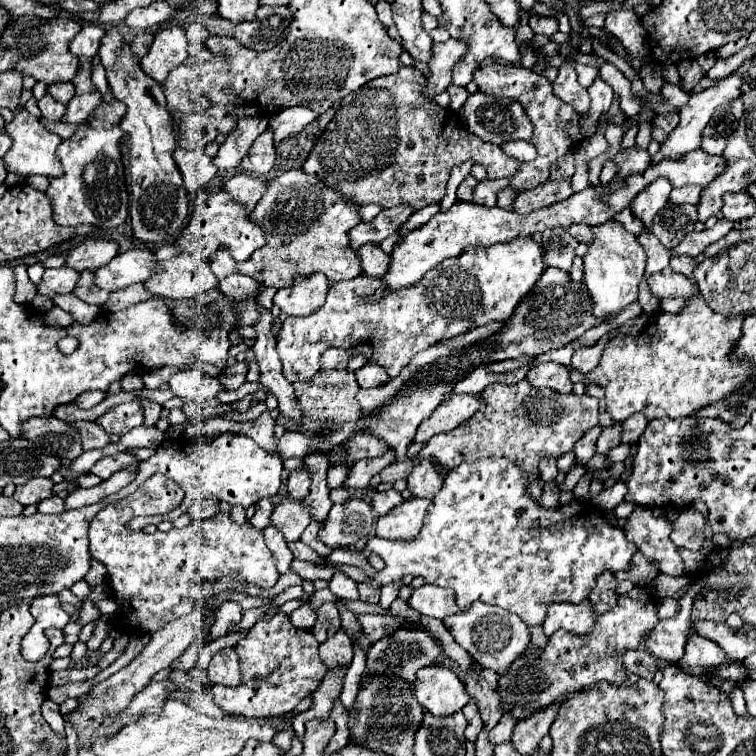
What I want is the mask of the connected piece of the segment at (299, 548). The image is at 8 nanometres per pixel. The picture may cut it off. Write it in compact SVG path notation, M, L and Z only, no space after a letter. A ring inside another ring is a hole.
M301 540L291 542L291 544L287 544L287 546L289 546L289 550L293 552L293 556L295 556L297 560L307 560L307 562L313 562L313 564L319 560L319 554L313 552L309 546L305 546Z

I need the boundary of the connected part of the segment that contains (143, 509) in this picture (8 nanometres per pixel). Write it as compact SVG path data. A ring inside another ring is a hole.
M153 474L153 478L147 478L133 494L99 510L89 526L89 552L91 558L107 568L112 599L119 602L117 618L129 620L131 626L143 632L155 632L167 622L197 610L197 606L207 612L211 606L203 604L205 600L225 590L243 592L243 582L271 588L279 578L277 562L265 546L263 532L255 530L251 522L233 522L225 512L209 520L193 520L181 530L157 530L155 534L129 530L125 526L133 516L165 514L177 508L183 496L183 490L171 478ZM211 544L217 544L215 552L211 552ZM207 582L215 582L215 588L203 586Z

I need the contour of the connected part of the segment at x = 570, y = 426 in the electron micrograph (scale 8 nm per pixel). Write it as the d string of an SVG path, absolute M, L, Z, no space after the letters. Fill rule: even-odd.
M527 380L517 384L489 384L481 392L481 398L485 398L485 410L477 410L457 430L433 436L417 454L413 466L427 456L435 456L447 468L455 468L461 462L475 462L483 456L513 456L517 464L537 468L541 458L557 458L571 452L573 444L599 424L597 398L533 388Z

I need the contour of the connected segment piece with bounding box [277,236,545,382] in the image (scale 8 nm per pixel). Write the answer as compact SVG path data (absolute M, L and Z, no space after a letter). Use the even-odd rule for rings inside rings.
M529 236L529 238L515 238L513 242L493 244L487 248L471 246L469 250L465 250L465 254L459 254L457 258L447 258L445 262L441 262L441 266L429 270L429 274L425 274L425 278L421 278L419 284L403 290L395 290L395 292L385 290L379 278L357 276L353 280L341 280L337 284L331 284L327 292L327 300L317 312L305 318L285 318L277 336L277 352L283 362L283 376L289 382L311 380L313 374L321 368L319 366L321 354L331 346L339 346L339 348L345 348L349 356L365 356L367 362L383 366L389 378L395 378L401 374L401 370L409 364L409 360L417 352L427 350L431 344L465 334L467 330L475 326L483 326L487 322L509 320L517 304L531 292L535 282L541 278L543 270L545 270L545 264L541 260L541 248ZM369 294L377 294L383 298L377 302L359 300Z

